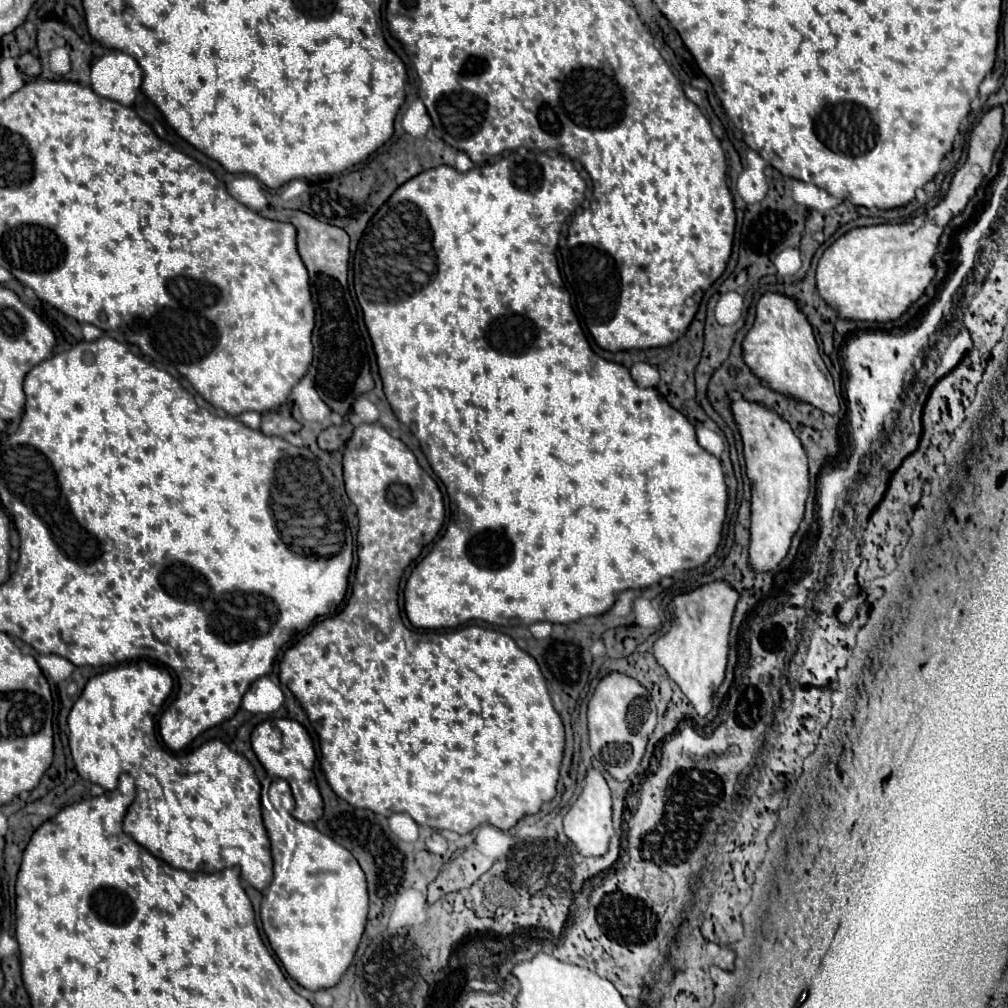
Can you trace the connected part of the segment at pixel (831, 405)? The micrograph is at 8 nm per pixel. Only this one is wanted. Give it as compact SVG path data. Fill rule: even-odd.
M767 292L759 298L755 324L743 340L743 356L747 366L767 388L805 400L829 414L839 412L839 398L835 394L833 378L819 354L809 316L801 310L797 300L779 292Z

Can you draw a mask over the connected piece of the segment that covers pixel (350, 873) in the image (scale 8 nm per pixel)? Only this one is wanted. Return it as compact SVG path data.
M263 806L275 876L263 893L265 936L287 974L307 990L335 986L353 962L367 920L367 884L357 860L317 828L295 820L293 810Z

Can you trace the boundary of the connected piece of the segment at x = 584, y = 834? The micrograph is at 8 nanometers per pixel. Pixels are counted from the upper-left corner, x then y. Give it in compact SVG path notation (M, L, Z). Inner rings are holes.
M589 768L585 776L585 786L577 802L571 806L571 810L563 816L563 828L567 838L575 844L575 848L583 856L603 856L609 848L609 840L613 836L613 824L611 824L611 790L603 778L603 774L597 768Z

